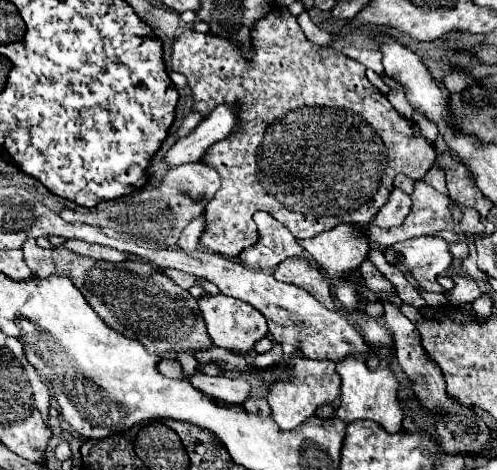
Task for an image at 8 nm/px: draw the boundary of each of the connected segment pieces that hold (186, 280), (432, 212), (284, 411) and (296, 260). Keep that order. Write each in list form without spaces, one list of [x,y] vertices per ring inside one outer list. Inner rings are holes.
[[[161,269],[175,285],[179,285],[181,289],[189,289],[193,283],[195,283],[195,279],[199,279],[199,277],[195,277],[195,275],[187,275],[187,273],[183,273],[183,271],[175,271],[175,269]]]
[[[415,181],[413,187],[415,187],[415,191],[413,191],[413,195],[411,195],[411,199],[413,199],[411,213],[407,215],[403,227],[385,231],[385,229],[375,227],[373,223],[367,223],[365,229],[367,229],[367,235],[369,235],[369,241],[371,241],[371,243],[379,243],[379,245],[389,247],[389,245],[393,245],[393,243],[397,243],[397,241],[407,241],[407,239],[411,239],[411,237],[429,235],[429,233],[441,231],[441,229],[445,229],[445,231],[459,231],[459,233],[467,233],[467,235],[469,235],[469,233],[481,235],[481,219],[479,219],[479,213],[475,213],[475,209],[463,209],[461,221],[453,221],[453,217],[451,217],[451,213],[449,213],[449,203],[451,203],[449,197],[441,195],[439,191],[435,191],[435,189],[433,189],[431,185],[427,185],[425,181]]]
[[[281,343],[281,345],[283,361],[279,365],[290,365],[291,369],[288,370],[288,373],[291,377],[289,381],[275,381],[275,385],[269,387],[267,401],[271,405],[271,415],[273,415],[275,423],[281,429],[295,429],[299,423],[303,423],[307,417],[311,417],[321,403],[331,403],[335,397],[339,397],[341,377],[335,371],[333,361],[315,361],[305,355],[291,357],[291,353],[295,353],[297,349],[287,343]]]
[[[287,257],[285,261],[277,263],[273,277],[277,277],[279,281],[287,281],[293,283],[305,291],[309,291],[321,305],[325,305],[327,309],[335,309],[335,301],[329,293],[329,285],[325,281],[325,277],[321,275],[321,271],[317,267],[313,267],[309,263],[309,259],[305,257]]]

